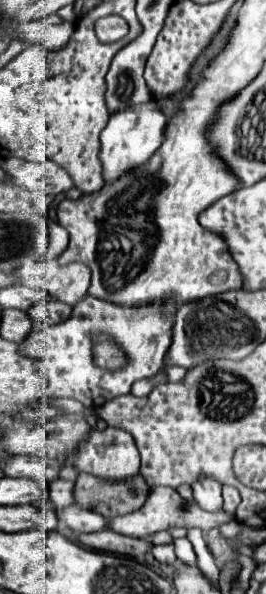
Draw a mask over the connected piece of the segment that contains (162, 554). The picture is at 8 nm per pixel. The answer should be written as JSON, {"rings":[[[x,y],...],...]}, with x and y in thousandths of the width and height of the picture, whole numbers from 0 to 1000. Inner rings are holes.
{"rings":[[[583,919],[583,923],[575,923],[575,936],[583,936],[583,943],[605,946],[605,949],[628,949],[628,953],[658,953],[658,949],[665,949],[650,919]]]}

